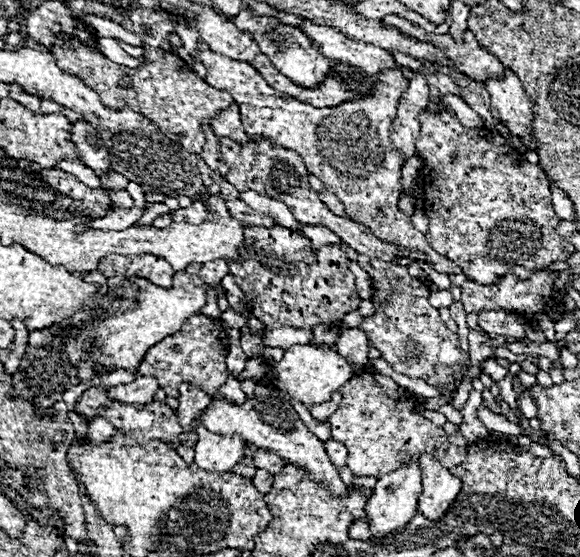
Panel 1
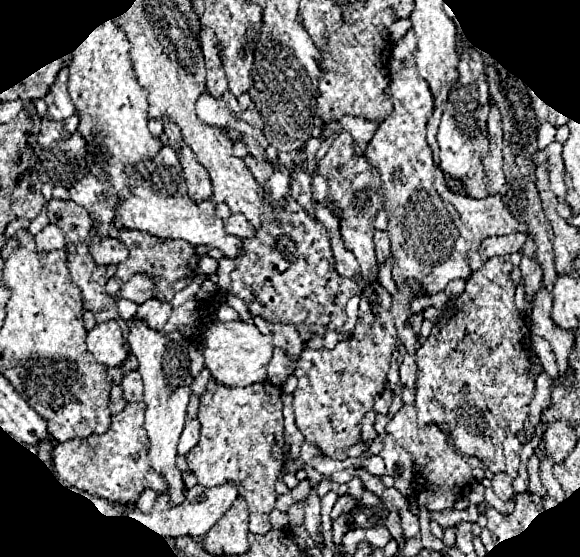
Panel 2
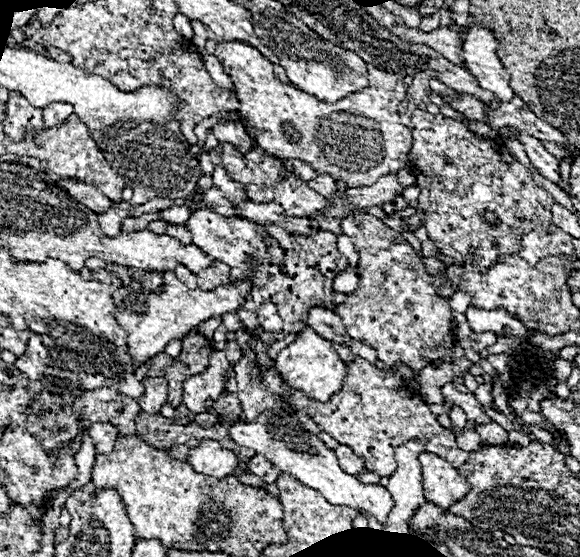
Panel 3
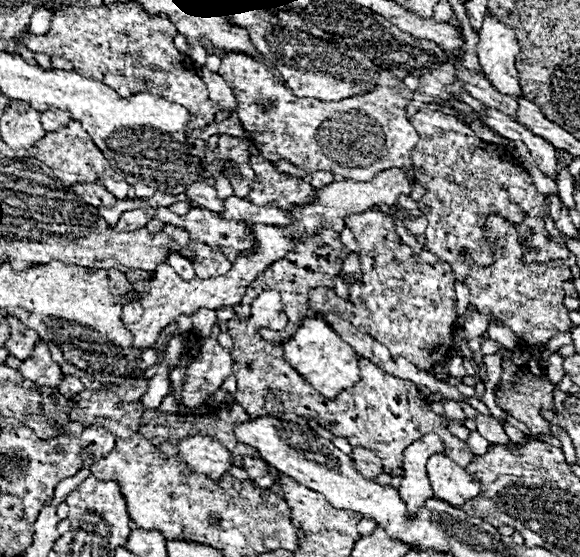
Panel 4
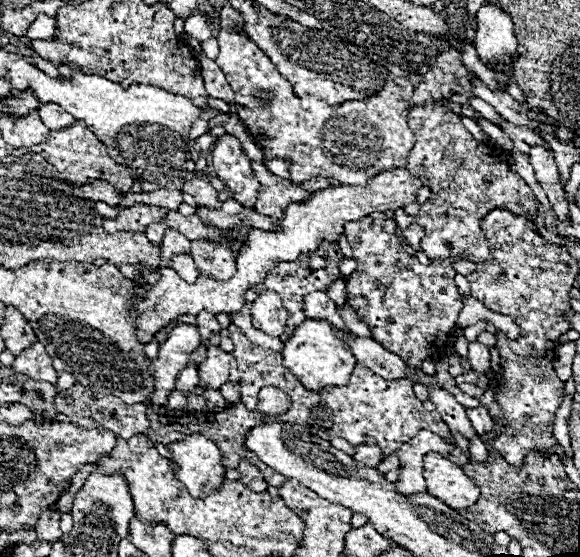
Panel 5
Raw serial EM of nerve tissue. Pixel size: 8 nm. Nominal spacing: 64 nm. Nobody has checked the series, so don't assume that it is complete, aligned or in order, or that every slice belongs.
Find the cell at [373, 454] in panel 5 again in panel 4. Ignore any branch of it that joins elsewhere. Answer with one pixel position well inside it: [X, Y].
[366, 461]

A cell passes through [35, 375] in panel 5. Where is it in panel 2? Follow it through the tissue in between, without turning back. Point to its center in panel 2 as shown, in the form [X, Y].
[52, 132]

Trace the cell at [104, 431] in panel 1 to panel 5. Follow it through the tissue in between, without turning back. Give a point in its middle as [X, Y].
[33, 460]

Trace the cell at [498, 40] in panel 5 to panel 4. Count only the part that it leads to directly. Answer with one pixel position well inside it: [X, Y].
[498, 48]

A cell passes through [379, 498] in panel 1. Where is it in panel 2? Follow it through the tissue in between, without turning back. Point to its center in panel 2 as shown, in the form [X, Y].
[200, 511]

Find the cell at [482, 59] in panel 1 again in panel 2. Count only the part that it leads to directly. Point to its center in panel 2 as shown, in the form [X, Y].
[568, 244]

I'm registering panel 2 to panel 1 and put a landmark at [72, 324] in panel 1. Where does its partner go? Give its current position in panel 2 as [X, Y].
[110, 155]

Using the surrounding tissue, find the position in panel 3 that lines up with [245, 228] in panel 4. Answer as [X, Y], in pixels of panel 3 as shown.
[248, 234]

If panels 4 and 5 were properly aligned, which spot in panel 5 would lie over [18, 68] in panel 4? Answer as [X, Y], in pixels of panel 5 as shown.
[23, 68]

